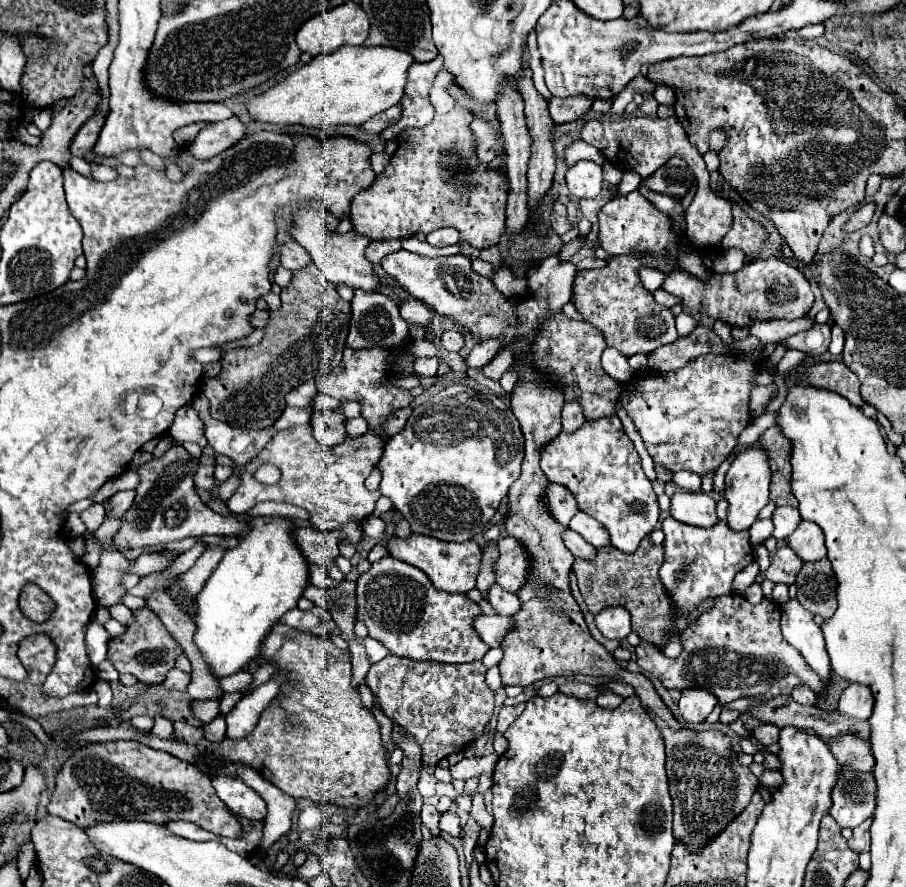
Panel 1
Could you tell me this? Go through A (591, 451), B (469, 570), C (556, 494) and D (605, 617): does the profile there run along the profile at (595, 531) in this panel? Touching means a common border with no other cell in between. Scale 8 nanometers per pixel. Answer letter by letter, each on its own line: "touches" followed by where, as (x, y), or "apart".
A: touches (599, 522)
B: apart
C: touches (572, 517)
D: apart

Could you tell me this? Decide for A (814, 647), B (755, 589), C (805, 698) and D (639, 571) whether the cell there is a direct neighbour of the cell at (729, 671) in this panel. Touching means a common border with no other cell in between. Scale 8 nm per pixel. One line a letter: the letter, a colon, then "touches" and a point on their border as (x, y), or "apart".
A: touches (798, 651)
B: touches (752, 603)
C: touches (806, 685)
D: touches (651, 643)

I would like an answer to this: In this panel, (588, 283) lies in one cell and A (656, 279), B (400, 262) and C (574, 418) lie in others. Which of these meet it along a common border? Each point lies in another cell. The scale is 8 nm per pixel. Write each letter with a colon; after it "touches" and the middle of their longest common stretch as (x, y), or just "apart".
A: touches (640, 278)
B: touches (596, 328)
C: apart

